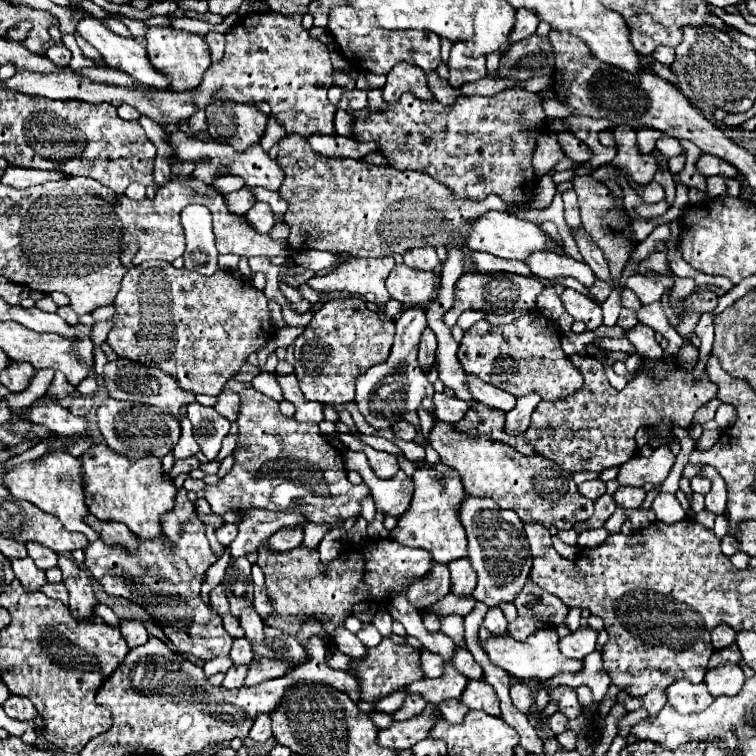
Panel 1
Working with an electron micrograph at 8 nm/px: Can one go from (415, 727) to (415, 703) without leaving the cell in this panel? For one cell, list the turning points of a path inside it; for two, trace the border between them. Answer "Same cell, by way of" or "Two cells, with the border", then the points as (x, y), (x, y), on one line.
Two cells, with the border (395, 721), (409, 720), (410, 718), (418, 716), (418, 714), (421, 714), (424, 711), (424, 708), (427, 708), (427, 705), (429, 703)

